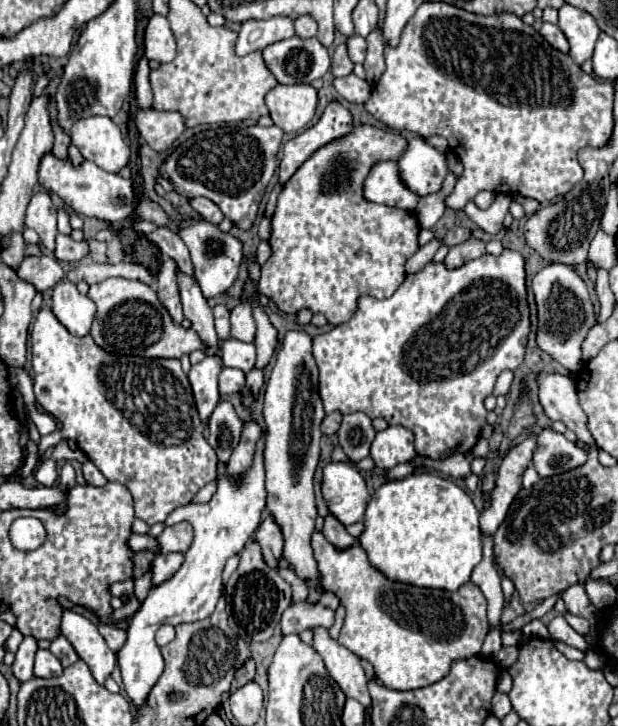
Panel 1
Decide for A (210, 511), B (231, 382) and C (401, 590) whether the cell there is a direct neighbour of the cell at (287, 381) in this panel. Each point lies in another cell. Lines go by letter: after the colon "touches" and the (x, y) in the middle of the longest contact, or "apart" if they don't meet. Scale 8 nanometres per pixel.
A: touches (264, 469)
B: apart
C: touches (316, 561)

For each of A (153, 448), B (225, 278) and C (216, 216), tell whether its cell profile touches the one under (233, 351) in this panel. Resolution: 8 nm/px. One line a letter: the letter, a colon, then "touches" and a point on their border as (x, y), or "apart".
A: apart
B: apart
C: apart

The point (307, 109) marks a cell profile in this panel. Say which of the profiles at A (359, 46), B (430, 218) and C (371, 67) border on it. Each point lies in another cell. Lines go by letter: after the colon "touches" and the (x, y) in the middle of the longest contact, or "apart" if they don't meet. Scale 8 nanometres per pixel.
A: apart
B: apart
C: apart

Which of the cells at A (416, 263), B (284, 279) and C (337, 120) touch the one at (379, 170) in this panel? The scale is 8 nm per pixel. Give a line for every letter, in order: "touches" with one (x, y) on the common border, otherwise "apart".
A: apart
B: touches (377, 202)
C: apart

